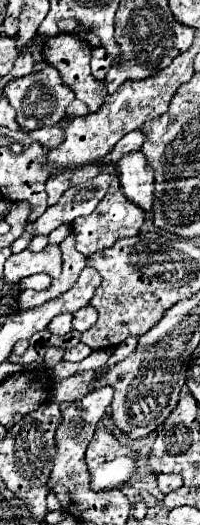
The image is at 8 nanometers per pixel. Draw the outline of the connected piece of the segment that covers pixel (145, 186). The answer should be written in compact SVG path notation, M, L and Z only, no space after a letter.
M140 151L128 153L118 161L122 193L144 213L152 211L154 203L154 173Z

